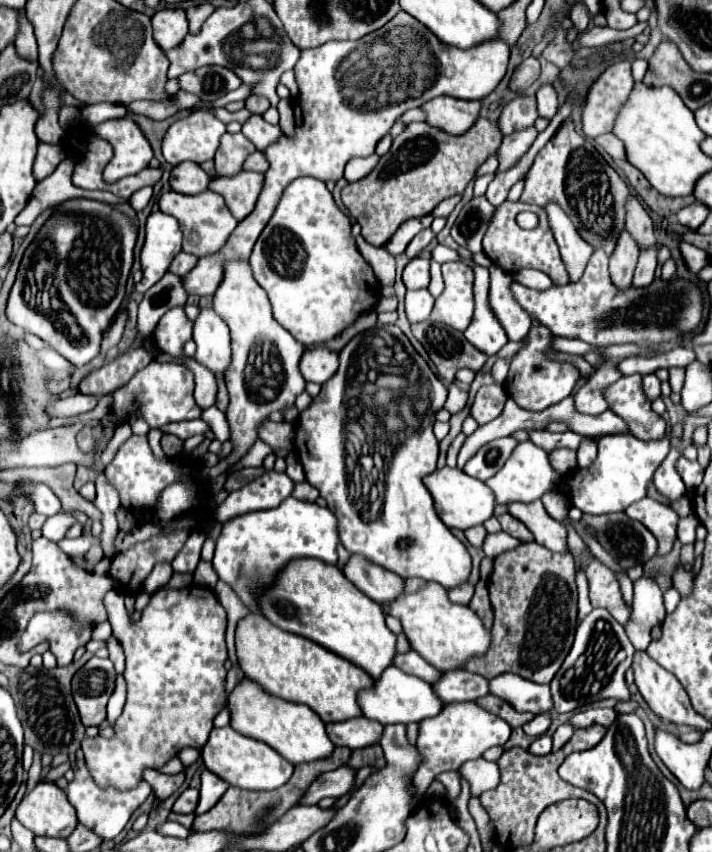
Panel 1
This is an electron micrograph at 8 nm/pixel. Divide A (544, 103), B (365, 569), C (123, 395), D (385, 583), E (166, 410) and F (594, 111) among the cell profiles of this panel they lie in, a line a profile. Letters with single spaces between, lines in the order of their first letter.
A
B D
C E
F

